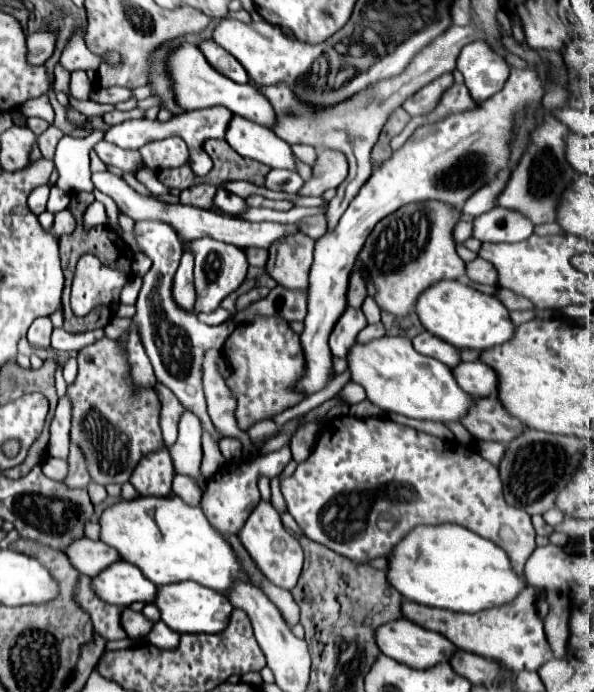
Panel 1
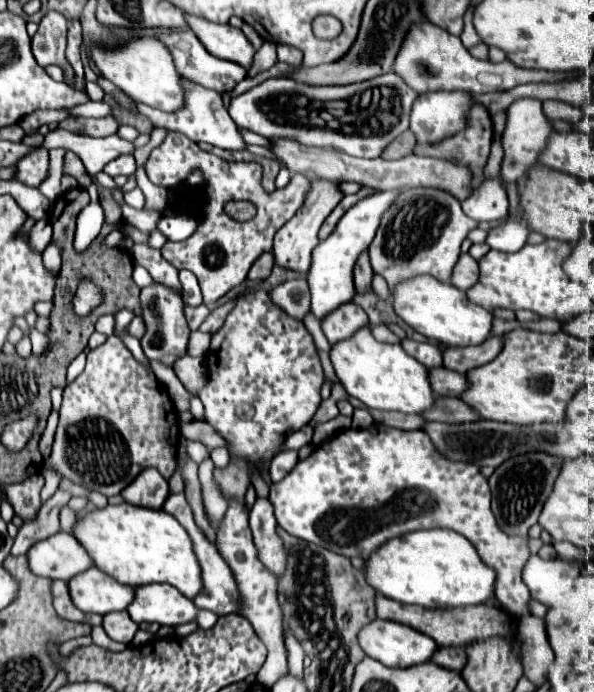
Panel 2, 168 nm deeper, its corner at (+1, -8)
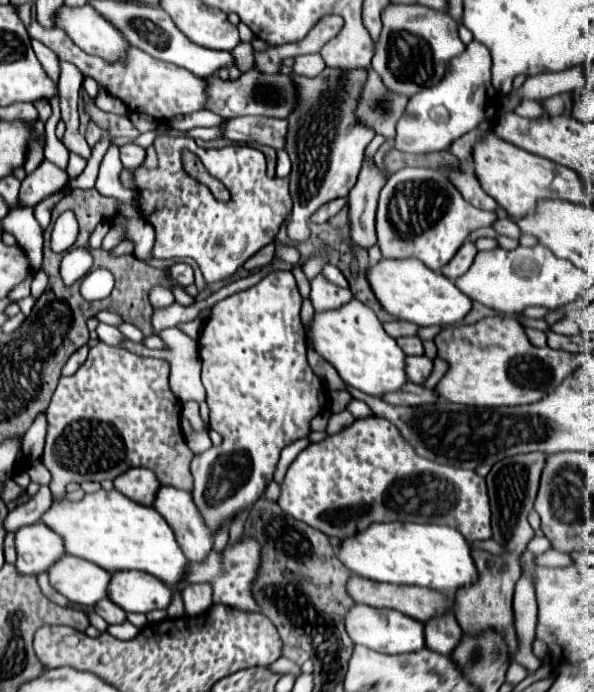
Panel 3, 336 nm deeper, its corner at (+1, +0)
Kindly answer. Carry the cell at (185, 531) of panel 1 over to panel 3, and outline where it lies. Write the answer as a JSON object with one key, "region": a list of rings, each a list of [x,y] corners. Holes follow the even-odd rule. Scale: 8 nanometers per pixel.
{"region":[[[98,490],[94,494],[86,494],[78,502],[70,502],[70,500],[54,502],[52,510],[48,510],[48,514],[44,514],[42,522],[64,538],[68,554],[80,556],[84,560],[92,560],[94,564],[98,564],[100,568],[104,568],[112,574],[122,572],[122,570],[142,570],[142,572],[148,572],[148,574],[160,578],[164,584],[174,586],[184,580],[186,568],[190,564],[188,558],[184,556],[184,552],[180,550],[170,524],[158,514],[158,510],[152,506],[142,506],[116,490],[110,490],[110,492]]]}

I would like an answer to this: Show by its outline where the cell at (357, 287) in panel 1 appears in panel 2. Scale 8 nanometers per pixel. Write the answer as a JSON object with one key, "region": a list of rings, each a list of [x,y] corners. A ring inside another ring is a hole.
{"region":[[[364,250],[364,254],[360,254],[360,258],[356,260],[354,266],[354,284],[358,292],[366,292],[370,288],[372,282],[372,268],[370,268],[370,260],[368,260],[368,250]]]}

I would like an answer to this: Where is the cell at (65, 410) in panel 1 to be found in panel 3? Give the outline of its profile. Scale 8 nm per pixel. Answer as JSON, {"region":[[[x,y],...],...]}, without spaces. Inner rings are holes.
{"region":[[[40,486],[40,490],[22,506],[8,512],[8,518],[4,520],[4,526],[8,532],[16,532],[22,526],[36,524],[42,520],[42,514],[52,506],[52,494],[48,486]]]}

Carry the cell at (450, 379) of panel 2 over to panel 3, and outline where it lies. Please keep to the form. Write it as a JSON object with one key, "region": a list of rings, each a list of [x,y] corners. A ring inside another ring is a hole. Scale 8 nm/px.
{"region":[[[408,356],[406,358],[408,380],[414,384],[424,384],[426,378],[432,374],[432,360],[426,356]]]}

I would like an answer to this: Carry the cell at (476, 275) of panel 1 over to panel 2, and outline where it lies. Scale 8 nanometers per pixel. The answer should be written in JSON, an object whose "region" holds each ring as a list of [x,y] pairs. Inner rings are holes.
{"region":[[[460,254],[454,270],[452,270],[452,284],[458,290],[468,290],[478,282],[478,262],[470,254]]]}

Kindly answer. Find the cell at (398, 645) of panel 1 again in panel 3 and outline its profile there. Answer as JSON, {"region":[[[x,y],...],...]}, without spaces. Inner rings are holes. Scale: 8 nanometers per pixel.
{"region":[[[356,604],[348,612],[346,630],[354,640],[354,644],[362,644],[382,654],[408,654],[424,648],[424,624],[400,614],[398,610],[380,610],[380,608]]]}

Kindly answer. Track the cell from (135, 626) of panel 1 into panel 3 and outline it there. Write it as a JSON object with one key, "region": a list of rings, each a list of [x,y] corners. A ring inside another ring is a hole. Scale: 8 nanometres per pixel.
{"region":[[[104,598],[104,602],[98,602],[94,606],[94,612],[100,614],[108,624],[122,624],[122,622],[126,622],[126,612],[118,604],[114,604],[110,598]]]}

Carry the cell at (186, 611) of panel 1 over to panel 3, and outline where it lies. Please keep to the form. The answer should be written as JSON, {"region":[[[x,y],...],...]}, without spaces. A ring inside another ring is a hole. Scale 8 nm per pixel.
{"region":[[[122,570],[112,574],[108,598],[126,612],[166,610],[174,598],[174,590],[148,572]]]}

